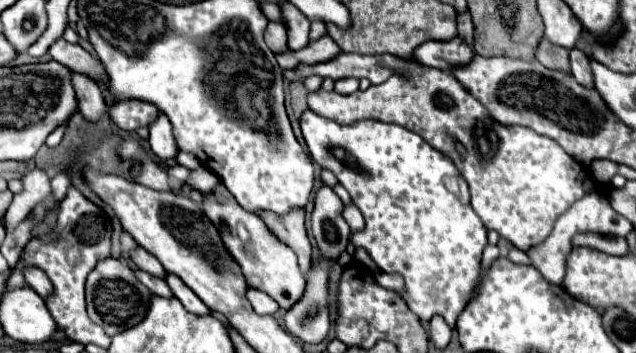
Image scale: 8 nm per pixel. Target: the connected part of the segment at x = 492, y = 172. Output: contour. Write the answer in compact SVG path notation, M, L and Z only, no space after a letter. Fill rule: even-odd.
M414 58L408 60L406 68L398 68L384 84L370 86L364 92L354 92L348 96L342 96L338 92L326 92L316 90L308 92L308 110L336 120L340 124L354 124L358 120L374 118L380 122L394 122L402 124L404 128L420 134L430 146L446 154L464 180L470 186L470 203L474 212L480 216L484 226L488 230L496 230L502 238L510 240L514 248L526 252L526 248L532 248L546 240L546 234L552 232L554 220L574 204L574 200L580 200L588 192L582 186L582 180L586 178L586 168L582 168L574 158L570 158L554 140L540 136L524 126L502 126L496 120L488 116L488 110L448 72L428 68Z

